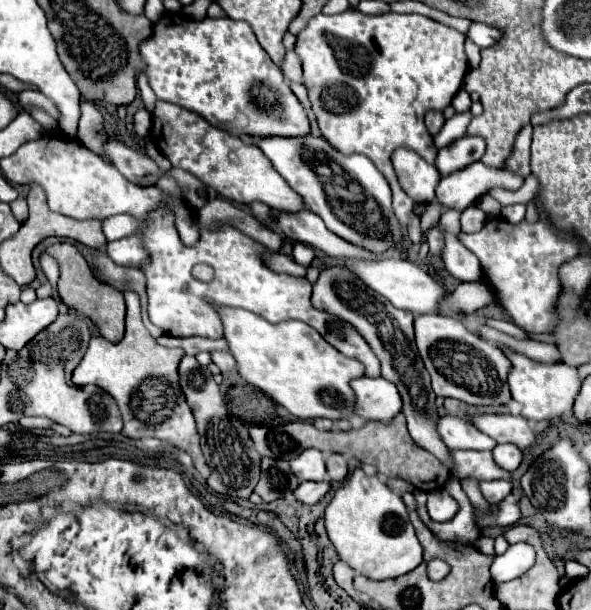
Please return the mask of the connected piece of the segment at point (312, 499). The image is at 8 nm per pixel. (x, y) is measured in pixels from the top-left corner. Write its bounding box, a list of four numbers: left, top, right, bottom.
[294,480,332,504]

